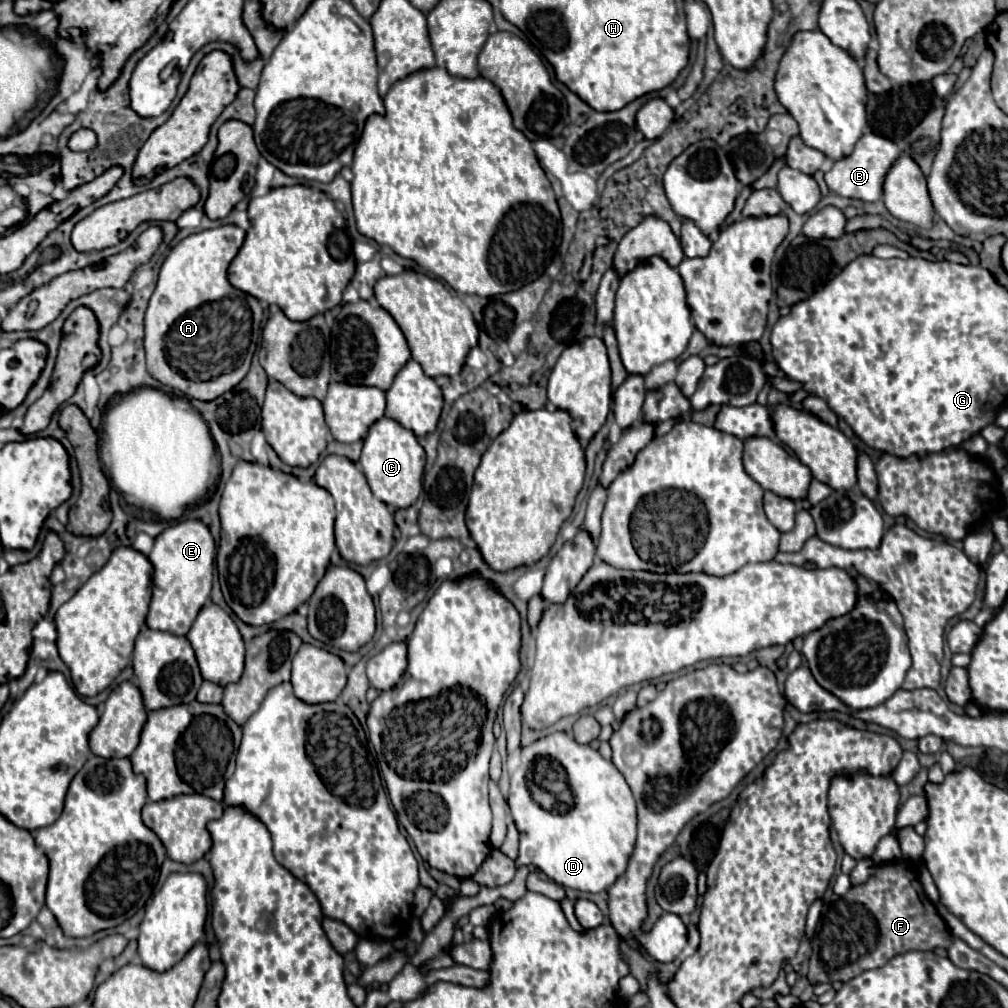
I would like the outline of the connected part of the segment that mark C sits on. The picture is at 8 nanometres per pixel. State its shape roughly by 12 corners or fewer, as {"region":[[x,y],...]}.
{"region":[[391,417],[369,429],[359,465],[371,493],[409,507],[425,451]]}

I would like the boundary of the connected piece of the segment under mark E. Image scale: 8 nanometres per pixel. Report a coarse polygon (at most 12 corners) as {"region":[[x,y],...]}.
{"region":[[199,519],[155,537],[147,625],[187,635],[212,589]]}

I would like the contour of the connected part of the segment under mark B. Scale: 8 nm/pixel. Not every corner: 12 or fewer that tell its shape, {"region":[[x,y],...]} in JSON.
{"region":[[865,133],[825,173],[839,197],[879,201],[897,157],[893,141]]}

